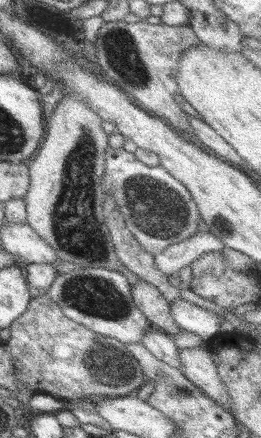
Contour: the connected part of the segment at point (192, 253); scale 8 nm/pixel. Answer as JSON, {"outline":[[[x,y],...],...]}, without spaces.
{"outline":[[[198,231],[183,241],[171,244],[154,256],[156,268],[166,276],[179,273],[205,253],[221,252],[226,245],[217,237]]]}

